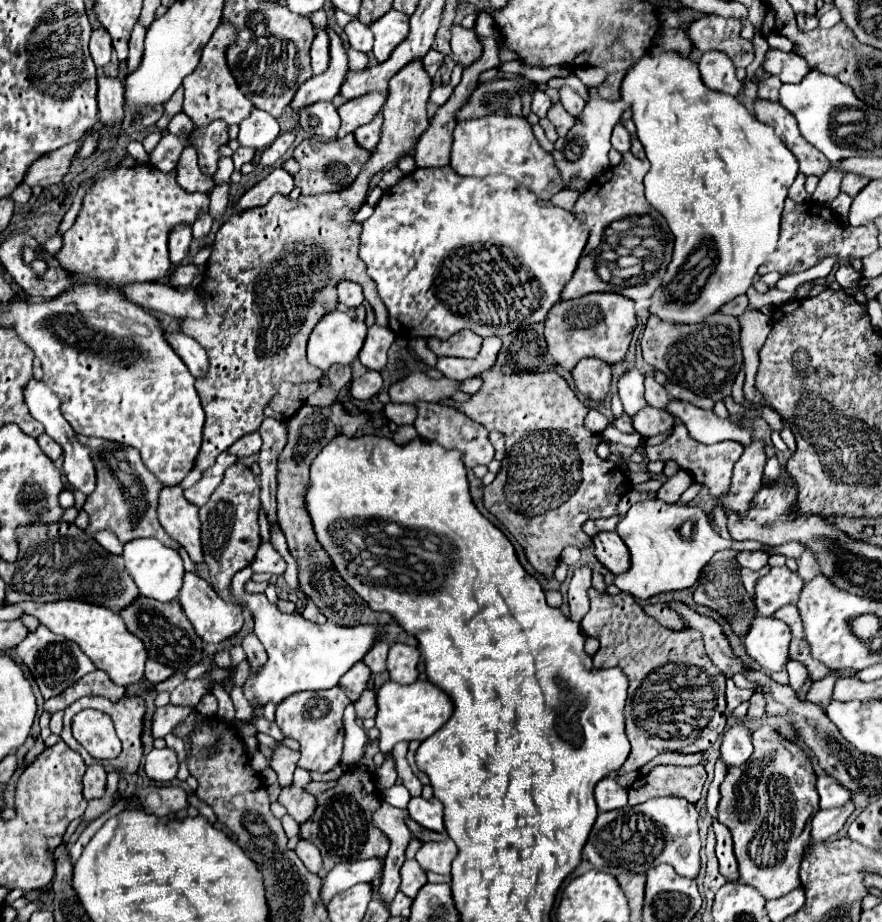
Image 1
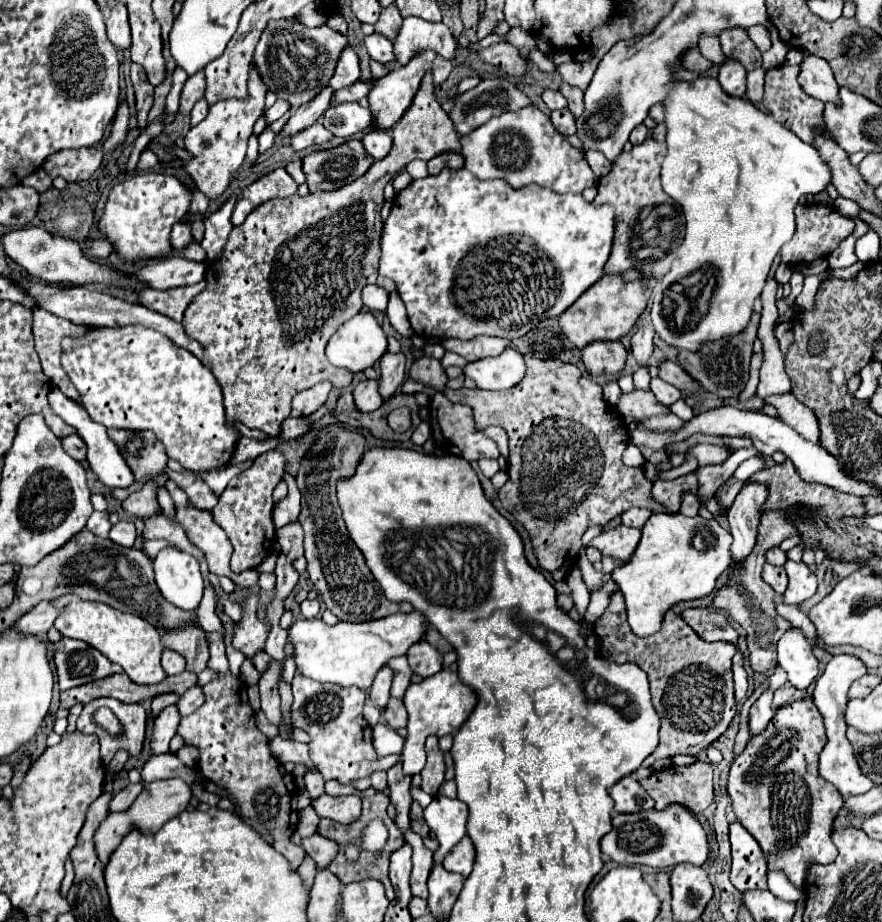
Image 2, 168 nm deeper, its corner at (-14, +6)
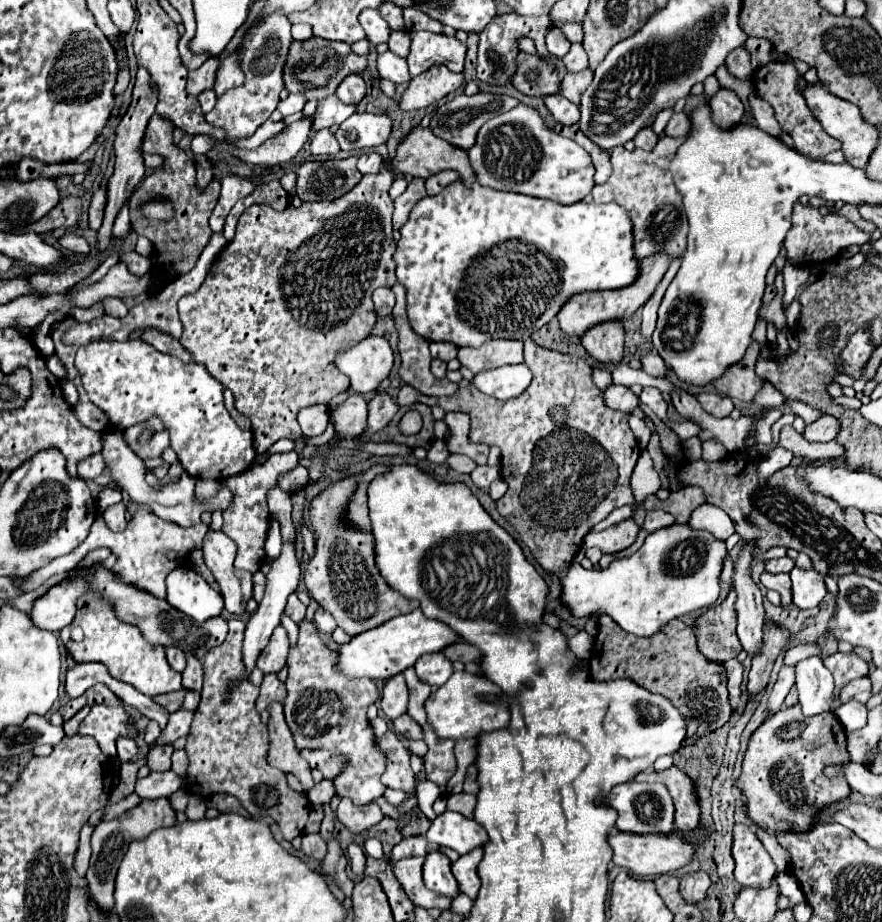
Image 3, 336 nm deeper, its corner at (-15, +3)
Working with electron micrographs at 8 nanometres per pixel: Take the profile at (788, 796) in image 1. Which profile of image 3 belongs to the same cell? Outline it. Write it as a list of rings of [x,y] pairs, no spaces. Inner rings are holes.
[[[793,705],[771,715],[751,735],[741,775],[735,781],[735,787],[745,797],[749,819],[763,831],[773,833],[811,831],[823,809],[845,801],[851,793],[845,781],[831,781],[823,777],[823,765],[849,759],[845,745],[845,731],[833,713],[807,717],[801,713],[799,705]]]

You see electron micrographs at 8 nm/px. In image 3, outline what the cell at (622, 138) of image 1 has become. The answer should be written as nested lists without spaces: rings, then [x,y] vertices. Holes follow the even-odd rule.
[[[643,127],[643,129],[635,135],[633,143],[635,143],[635,147],[639,147],[639,149],[651,151],[651,149],[655,147],[655,141],[657,141],[657,139],[659,139],[659,137],[651,131],[651,127]]]

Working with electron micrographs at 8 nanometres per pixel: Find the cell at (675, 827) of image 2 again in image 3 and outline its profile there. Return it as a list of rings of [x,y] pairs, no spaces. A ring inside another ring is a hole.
[[[617,831],[609,837],[609,845],[613,849],[613,863],[617,867],[625,867],[635,875],[649,877],[649,875],[663,875],[677,871],[685,865],[689,865],[695,857],[695,845],[687,841],[687,837],[681,831],[671,833],[625,833]]]

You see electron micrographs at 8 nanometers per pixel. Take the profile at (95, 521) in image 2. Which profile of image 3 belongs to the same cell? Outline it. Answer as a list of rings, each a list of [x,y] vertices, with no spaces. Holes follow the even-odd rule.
[[[138,509],[136,513],[130,519],[130,525],[127,525],[127,529],[123,533],[113,533],[107,529],[103,517],[99,515],[93,525],[91,525],[91,531],[87,535],[87,539],[71,553],[71,555],[65,555],[65,557],[59,557],[55,561],[51,561],[49,565],[45,565],[43,569],[39,569],[37,573],[31,573],[27,577],[11,577],[13,585],[19,587],[23,593],[29,593],[29,591],[35,591],[39,585],[43,585],[49,577],[53,575],[59,575],[59,573],[67,573],[69,569],[73,569],[89,551],[97,549],[97,547],[109,547],[119,559],[117,559],[117,565],[113,567],[113,571],[117,575],[121,575],[121,579],[125,583],[131,583],[139,589],[145,589],[149,593],[153,593],[155,597],[161,597],[165,599],[165,575],[179,567],[179,565],[185,565],[187,563],[187,557],[193,549],[201,549],[201,541],[207,533],[207,525],[195,525],[195,527],[179,527],[175,523],[167,523],[159,517],[155,517],[155,513],[151,513],[149,509]]]

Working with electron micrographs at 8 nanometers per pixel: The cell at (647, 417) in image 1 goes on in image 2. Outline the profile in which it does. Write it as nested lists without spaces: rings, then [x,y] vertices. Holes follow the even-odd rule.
[[[632,390],[628,394],[622,392],[616,402],[616,408],[620,408],[618,412],[622,416],[632,416],[636,420],[644,420],[648,416],[670,412],[670,408],[660,404],[650,390]]]

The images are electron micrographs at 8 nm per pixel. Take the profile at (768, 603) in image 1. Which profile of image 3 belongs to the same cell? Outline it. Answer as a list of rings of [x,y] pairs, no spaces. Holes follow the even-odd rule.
[[[793,567],[789,575],[793,581],[793,603],[799,609],[811,609],[823,601],[827,589],[821,573],[817,573],[815,569],[803,571],[799,567]]]

